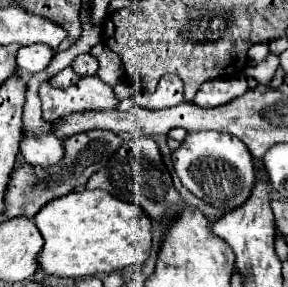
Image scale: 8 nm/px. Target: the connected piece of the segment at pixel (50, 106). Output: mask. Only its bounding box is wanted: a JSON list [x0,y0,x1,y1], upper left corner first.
[38,75,118,121]

